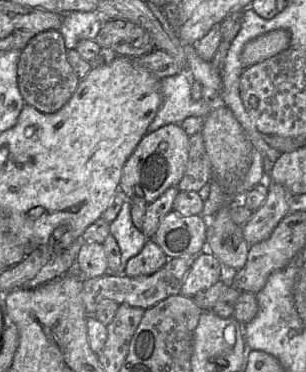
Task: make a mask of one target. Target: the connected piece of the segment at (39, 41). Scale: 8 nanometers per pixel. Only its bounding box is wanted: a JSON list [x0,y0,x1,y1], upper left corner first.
[17,30,80,112]

